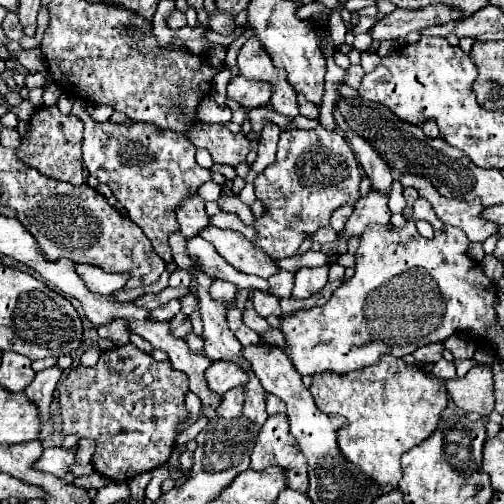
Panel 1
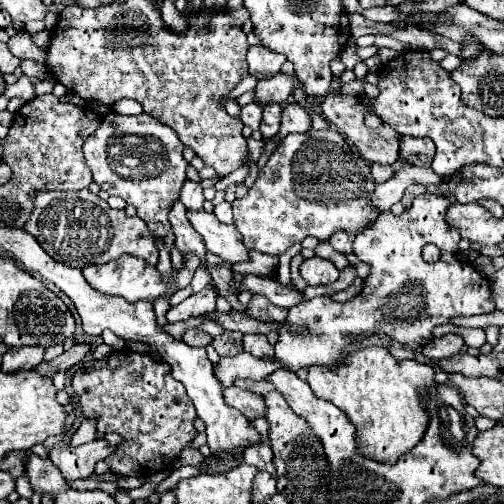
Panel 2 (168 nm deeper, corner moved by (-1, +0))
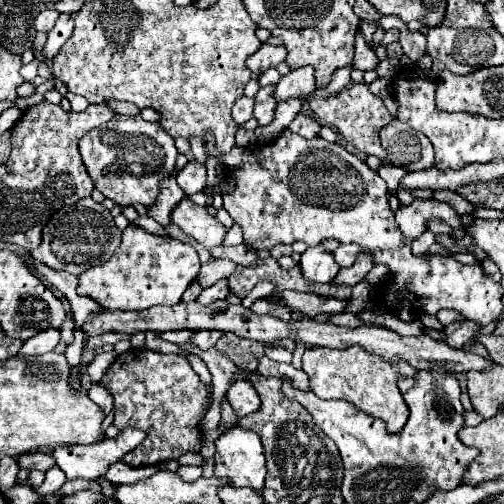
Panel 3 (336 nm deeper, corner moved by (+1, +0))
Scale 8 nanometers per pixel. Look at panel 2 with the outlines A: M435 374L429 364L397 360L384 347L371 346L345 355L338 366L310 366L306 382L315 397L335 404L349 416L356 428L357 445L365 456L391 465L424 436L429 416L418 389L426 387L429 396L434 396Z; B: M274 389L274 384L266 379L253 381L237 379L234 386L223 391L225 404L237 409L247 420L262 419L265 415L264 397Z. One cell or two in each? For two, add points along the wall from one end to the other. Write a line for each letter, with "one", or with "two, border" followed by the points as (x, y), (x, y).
A: one
B: two, border (234, 385), (246, 388), (263, 397)

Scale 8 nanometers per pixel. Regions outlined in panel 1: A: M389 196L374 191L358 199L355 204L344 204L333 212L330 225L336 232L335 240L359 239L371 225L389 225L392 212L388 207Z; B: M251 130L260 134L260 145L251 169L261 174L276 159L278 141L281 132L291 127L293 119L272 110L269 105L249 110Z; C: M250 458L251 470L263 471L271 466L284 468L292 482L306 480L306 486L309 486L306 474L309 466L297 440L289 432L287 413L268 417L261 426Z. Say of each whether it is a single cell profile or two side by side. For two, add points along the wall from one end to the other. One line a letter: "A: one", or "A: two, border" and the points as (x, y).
A: two, border (353, 205), (353, 211), (347, 218), (343, 228), (336, 233)
B: two, border (283, 130), (275, 124), (268, 123), (260, 133)
C: one

